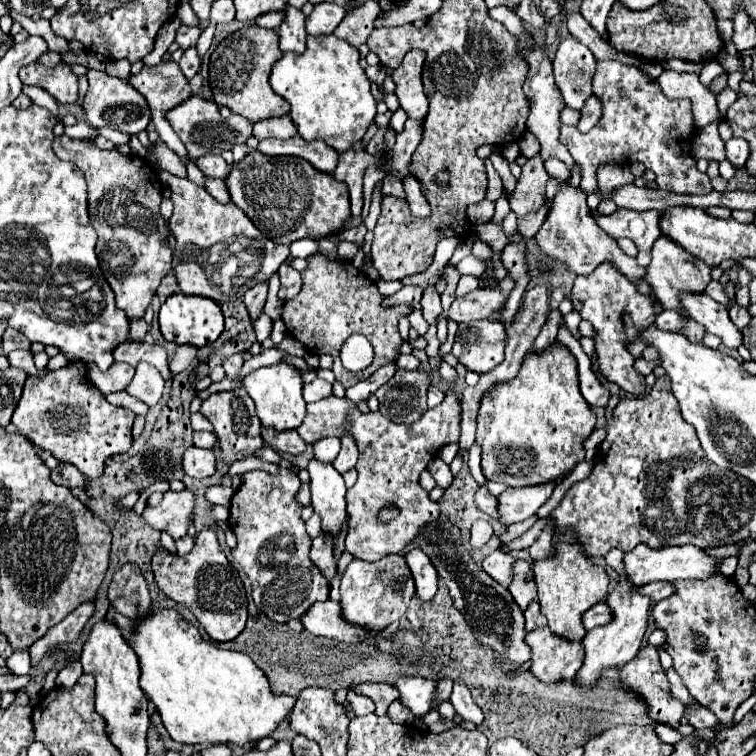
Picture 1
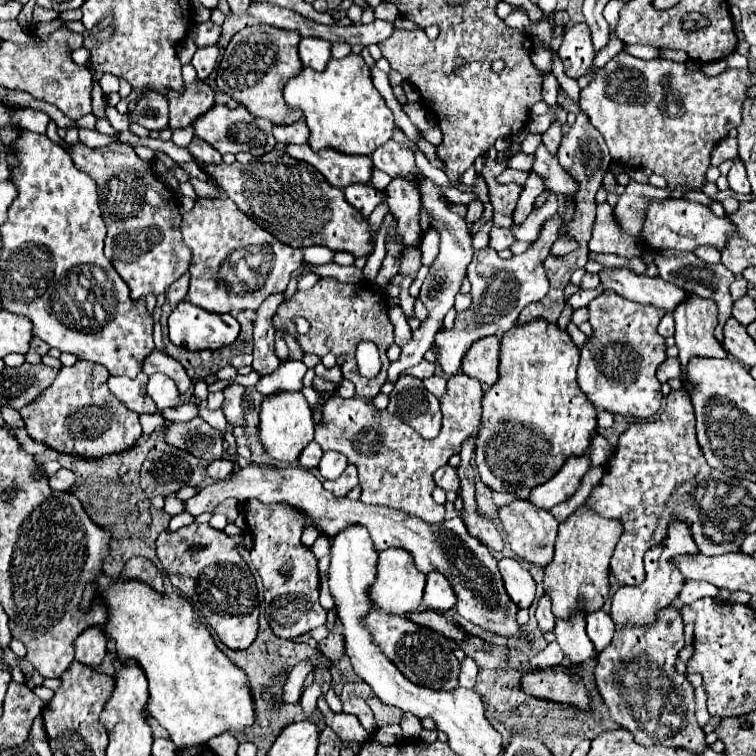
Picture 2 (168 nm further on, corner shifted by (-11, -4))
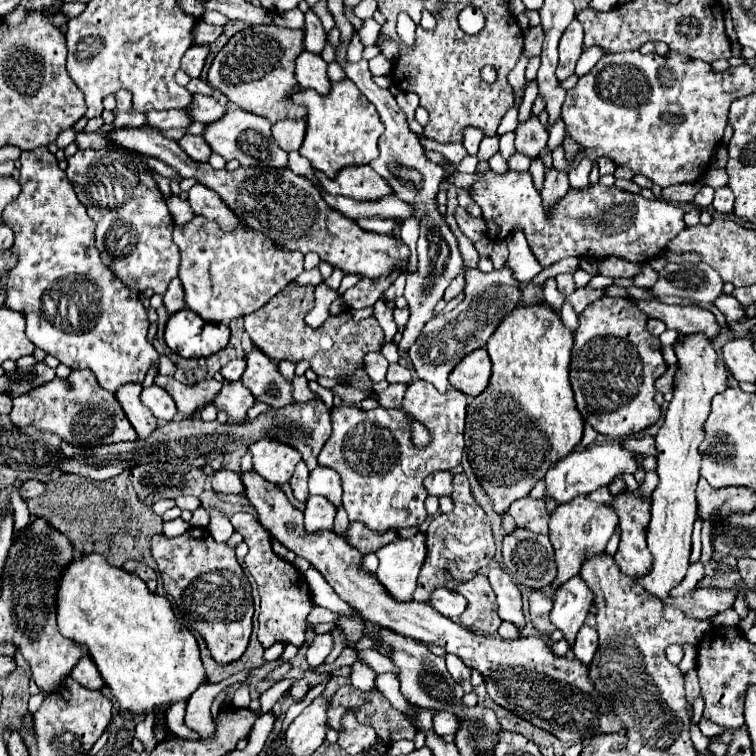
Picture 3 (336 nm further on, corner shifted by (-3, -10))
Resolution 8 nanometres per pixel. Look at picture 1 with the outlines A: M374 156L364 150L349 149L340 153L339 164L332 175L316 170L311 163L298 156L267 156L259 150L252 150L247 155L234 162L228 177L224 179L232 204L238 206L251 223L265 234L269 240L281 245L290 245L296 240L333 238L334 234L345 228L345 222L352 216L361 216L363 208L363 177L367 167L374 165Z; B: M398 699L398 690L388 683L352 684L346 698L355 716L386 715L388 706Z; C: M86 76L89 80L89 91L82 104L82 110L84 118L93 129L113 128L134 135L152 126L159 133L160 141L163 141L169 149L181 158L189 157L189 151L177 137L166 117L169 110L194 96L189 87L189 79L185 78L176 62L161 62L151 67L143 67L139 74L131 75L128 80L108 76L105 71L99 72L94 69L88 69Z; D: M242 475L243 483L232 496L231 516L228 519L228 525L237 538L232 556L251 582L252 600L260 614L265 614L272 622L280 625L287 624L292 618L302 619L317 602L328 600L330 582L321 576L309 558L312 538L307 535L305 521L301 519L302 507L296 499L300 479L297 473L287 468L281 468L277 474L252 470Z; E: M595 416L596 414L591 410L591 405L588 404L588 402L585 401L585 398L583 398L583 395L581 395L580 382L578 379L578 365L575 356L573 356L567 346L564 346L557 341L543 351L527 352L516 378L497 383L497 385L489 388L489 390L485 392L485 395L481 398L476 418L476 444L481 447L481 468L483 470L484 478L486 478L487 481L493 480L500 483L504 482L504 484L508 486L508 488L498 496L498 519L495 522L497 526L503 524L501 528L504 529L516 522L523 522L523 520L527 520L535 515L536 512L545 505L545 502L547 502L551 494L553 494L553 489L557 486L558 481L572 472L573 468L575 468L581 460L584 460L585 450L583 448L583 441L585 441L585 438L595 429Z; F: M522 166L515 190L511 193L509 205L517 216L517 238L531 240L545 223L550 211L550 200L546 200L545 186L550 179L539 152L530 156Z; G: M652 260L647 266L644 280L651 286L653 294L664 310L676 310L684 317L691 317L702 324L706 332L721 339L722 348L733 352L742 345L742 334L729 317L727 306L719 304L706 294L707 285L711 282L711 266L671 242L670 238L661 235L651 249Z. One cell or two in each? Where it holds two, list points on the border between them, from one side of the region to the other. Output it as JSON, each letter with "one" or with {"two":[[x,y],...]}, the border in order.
{"A":{"two":[[331,175],[346,186],[352,215]]},"B":{"two":[[349,689],[361,695],[366,695],[374,704],[374,712]]},"C":{"two":[[126,80],[145,99],[150,113],[151,125]]},"D":"one","E":{"two":[[557,481],[552,480],[534,485],[508,487]]},"F":{"two":[[546,200],[535,211],[528,211],[517,217]]},"G":{"two":[[705,293],[685,293],[680,298],[681,307],[688,316]]}}

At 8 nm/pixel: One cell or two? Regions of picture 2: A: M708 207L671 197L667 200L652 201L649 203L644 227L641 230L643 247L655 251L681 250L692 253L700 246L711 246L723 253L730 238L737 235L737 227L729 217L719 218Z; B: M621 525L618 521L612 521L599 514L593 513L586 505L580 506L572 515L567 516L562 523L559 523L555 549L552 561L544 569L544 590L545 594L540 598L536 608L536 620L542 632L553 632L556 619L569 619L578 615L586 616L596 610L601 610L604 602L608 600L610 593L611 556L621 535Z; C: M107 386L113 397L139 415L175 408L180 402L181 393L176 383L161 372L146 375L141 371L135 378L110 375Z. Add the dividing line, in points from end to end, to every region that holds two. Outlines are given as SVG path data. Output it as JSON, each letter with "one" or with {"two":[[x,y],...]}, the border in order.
{"A":"one","B":{"two":[[545,593],[550,599],[551,612],[556,618]]},"C":{"two":[[149,375],[144,388],[157,411]]}}

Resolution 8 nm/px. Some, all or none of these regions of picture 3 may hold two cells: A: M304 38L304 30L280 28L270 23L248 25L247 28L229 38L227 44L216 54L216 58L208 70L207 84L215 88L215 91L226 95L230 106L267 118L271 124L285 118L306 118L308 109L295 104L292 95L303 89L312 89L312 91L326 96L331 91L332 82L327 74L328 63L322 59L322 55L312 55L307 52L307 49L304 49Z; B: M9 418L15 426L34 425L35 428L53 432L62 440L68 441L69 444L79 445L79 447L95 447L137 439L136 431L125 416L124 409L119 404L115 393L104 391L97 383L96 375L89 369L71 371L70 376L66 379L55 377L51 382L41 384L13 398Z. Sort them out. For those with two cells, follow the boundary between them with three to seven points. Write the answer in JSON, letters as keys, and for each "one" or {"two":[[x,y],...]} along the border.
{"A":{"two":[[305,49],[297,56],[293,72],[293,76],[302,89]]},"B":"one"}

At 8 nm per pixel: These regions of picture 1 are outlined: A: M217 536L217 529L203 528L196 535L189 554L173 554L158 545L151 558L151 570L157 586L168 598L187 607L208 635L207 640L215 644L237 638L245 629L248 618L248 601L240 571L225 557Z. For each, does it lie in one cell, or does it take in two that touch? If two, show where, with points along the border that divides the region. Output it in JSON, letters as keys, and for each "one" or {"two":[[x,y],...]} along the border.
{"A":"one"}

